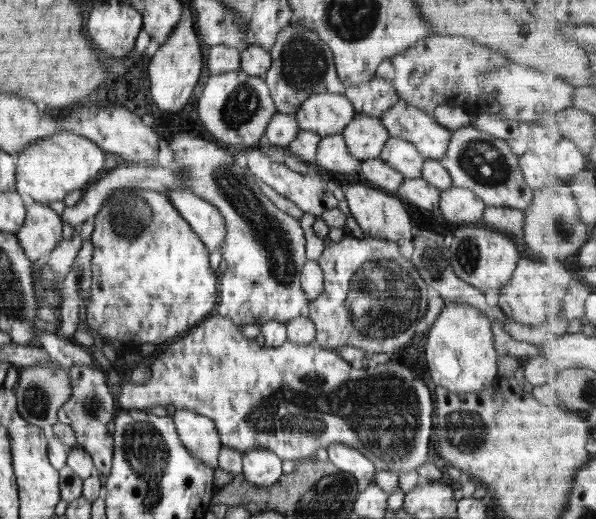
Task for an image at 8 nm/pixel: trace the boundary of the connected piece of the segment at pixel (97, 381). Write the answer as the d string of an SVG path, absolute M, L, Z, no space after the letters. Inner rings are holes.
M74 365L68 373L73 392L69 400L59 409L58 419L74 430L77 446L92 456L96 474L105 478L112 467L114 443L113 434L108 432L108 423L118 412L114 405L112 389L103 373L92 366Z

